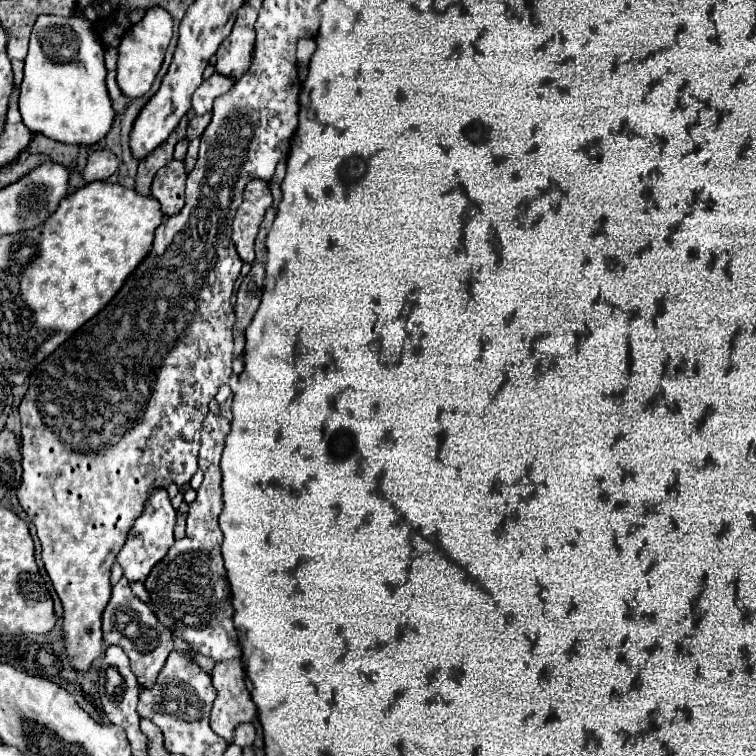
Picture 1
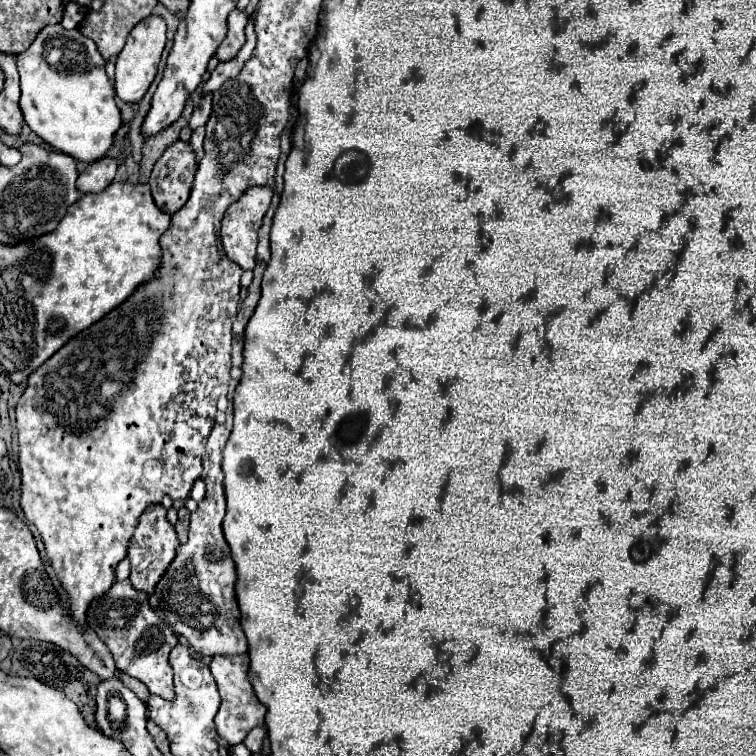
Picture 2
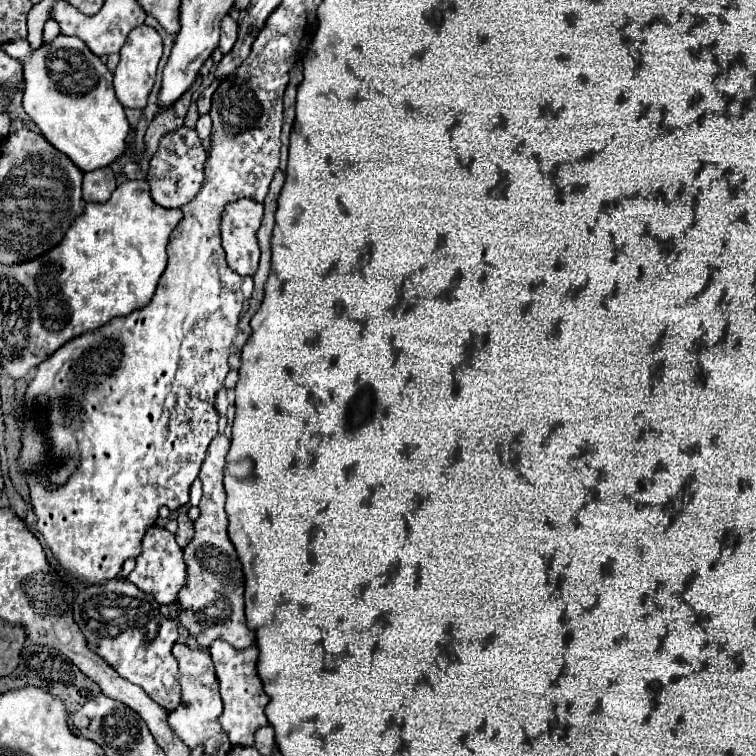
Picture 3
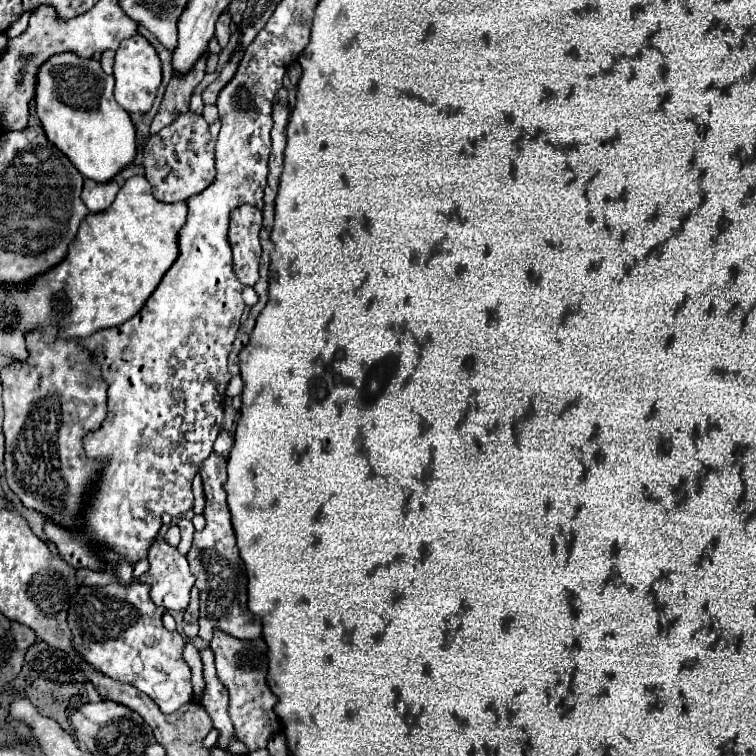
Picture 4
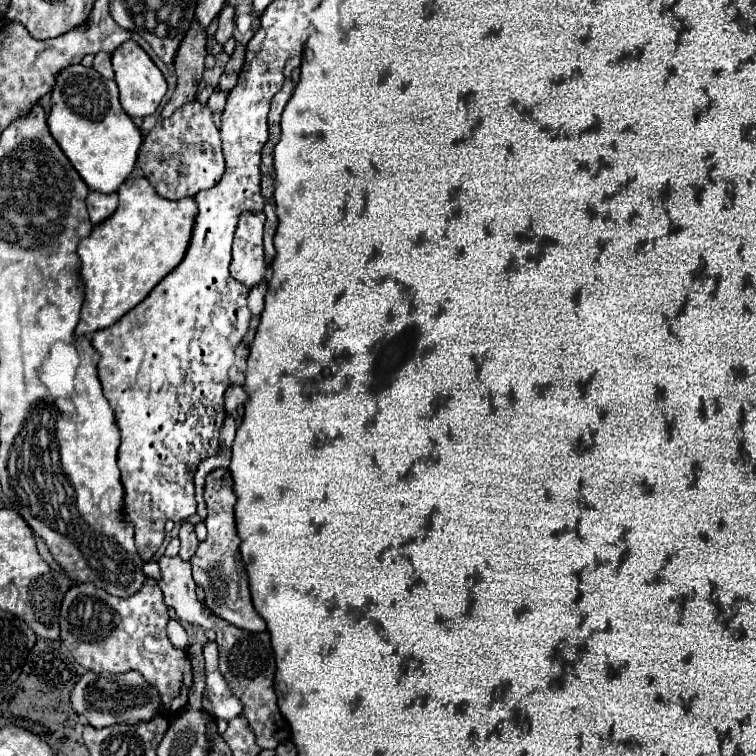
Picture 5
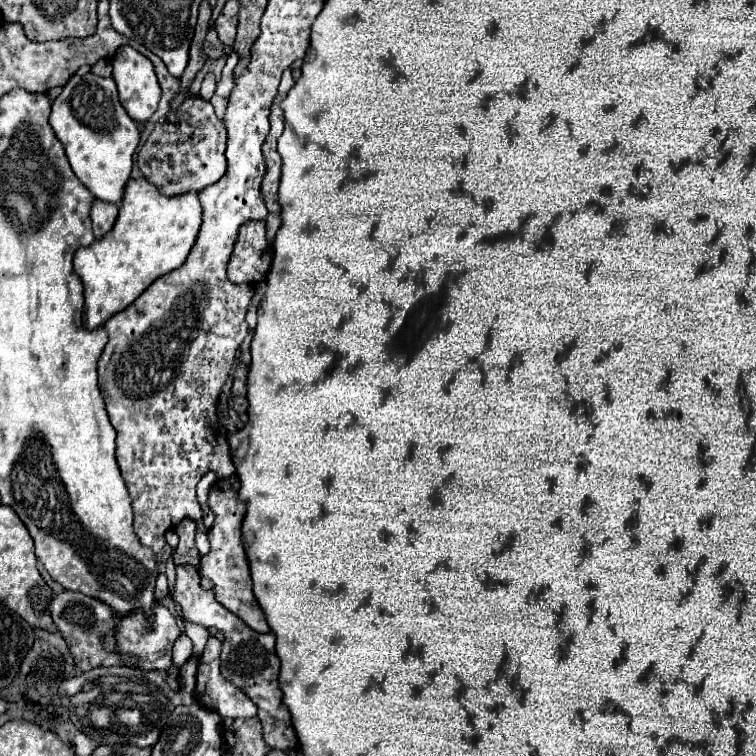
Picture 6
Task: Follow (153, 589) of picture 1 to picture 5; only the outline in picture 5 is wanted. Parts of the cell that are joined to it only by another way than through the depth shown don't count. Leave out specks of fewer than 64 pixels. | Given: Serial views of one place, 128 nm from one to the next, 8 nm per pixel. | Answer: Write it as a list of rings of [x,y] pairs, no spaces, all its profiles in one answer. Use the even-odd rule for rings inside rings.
[[[218,468],[206,476],[204,500],[206,500],[206,508],[208,508],[208,518],[206,518],[208,538],[204,542],[200,542],[196,554],[190,560],[194,580],[196,580],[196,584],[200,584],[206,590],[206,594],[212,596],[212,592],[214,592],[212,610],[216,612],[218,618],[222,618],[246,632],[264,632],[266,622],[262,620],[260,614],[256,614],[256,610],[252,606],[250,590],[248,590],[248,576],[246,576],[244,564],[238,554],[240,538],[236,534],[236,526],[232,526],[234,524],[232,508],[236,504],[236,496],[232,492],[230,470]],[[232,544],[234,544],[234,552],[232,552]]]

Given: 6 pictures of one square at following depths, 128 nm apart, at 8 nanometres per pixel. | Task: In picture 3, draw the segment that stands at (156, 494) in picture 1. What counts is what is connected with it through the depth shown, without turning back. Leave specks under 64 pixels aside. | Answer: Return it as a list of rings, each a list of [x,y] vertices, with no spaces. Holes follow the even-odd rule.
[[[150,526],[142,538],[142,552],[136,556],[136,568],[126,580],[154,596],[160,604],[172,604],[176,600],[176,592],[186,580],[186,564],[182,560],[182,548],[176,544],[176,536],[162,526]]]

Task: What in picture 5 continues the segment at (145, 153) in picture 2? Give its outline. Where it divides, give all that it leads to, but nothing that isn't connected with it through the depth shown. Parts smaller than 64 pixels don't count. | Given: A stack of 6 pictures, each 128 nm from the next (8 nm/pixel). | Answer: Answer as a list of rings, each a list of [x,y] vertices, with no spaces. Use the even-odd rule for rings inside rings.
[[[194,24],[190,32],[184,36],[174,56],[178,84],[172,98],[164,106],[160,118],[172,116],[174,110],[182,108],[186,102],[192,102],[196,98],[196,90],[204,72],[204,58],[206,58],[206,32],[200,30],[198,24]]]

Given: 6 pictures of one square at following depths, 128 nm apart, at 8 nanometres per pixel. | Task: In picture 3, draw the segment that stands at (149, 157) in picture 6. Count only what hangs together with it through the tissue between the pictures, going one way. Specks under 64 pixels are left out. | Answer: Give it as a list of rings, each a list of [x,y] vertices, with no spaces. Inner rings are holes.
[[[182,126],[176,132],[164,136],[164,140],[160,140],[158,152],[150,162],[150,172],[148,172],[148,184],[154,202],[160,204],[162,208],[180,208],[182,204],[188,204],[198,194],[200,184],[204,180],[206,156],[208,154],[200,146],[196,130],[188,130],[186,126]]]

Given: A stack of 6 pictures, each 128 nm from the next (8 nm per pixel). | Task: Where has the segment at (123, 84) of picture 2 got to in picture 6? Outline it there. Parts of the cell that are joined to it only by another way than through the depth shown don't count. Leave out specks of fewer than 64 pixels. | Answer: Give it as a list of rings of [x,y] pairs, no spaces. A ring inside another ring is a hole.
[[[122,46],[112,58],[118,94],[132,120],[146,122],[158,108],[162,90],[152,62],[132,46]]]

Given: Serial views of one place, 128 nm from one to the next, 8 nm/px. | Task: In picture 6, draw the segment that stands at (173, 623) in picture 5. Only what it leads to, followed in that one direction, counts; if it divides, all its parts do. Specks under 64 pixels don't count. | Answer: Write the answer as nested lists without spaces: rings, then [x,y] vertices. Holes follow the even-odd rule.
[[[180,634],[172,648],[172,661],[176,666],[182,666],[188,658],[190,658],[190,654],[192,654],[192,642],[190,642],[190,638],[186,636],[186,634]]]

